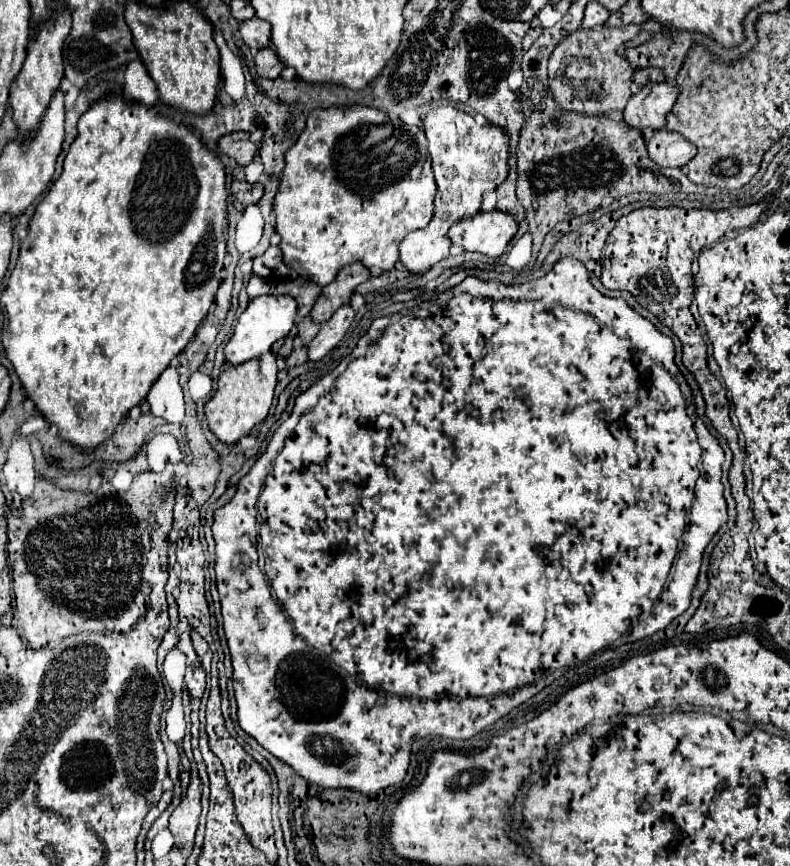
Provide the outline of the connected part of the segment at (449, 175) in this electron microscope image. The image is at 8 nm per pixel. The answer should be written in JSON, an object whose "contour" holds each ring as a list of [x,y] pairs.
{"contour":[[[452,105],[436,107],[422,117],[424,133],[428,137],[430,161],[436,177],[436,213],[426,229],[408,233],[400,243],[400,261],[410,273],[424,273],[432,265],[448,257],[450,237],[448,229],[462,217],[472,217],[482,207],[482,197],[486,191],[500,187],[508,175],[510,157],[510,135],[504,127],[494,123],[476,123],[474,115],[460,111]]]}

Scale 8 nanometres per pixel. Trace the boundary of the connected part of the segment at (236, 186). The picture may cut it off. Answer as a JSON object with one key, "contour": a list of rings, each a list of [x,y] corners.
{"contour":[[[234,181],[232,183],[232,195],[234,195],[234,207],[238,211],[244,211],[248,205],[254,205],[262,199],[264,187],[260,183],[246,183],[246,181]]]}

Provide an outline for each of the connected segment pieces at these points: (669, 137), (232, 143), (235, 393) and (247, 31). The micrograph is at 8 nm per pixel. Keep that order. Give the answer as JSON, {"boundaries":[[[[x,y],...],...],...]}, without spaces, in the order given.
{"boundaries":[[[[668,129],[654,131],[646,149],[650,159],[662,167],[684,167],[696,155],[696,147],[692,143]]],[[[246,131],[224,135],[218,141],[218,145],[220,145],[220,151],[224,151],[228,157],[232,157],[240,165],[248,165],[260,149],[260,143],[252,141],[250,133],[246,133]]],[[[268,351],[258,359],[250,359],[250,363],[240,363],[238,367],[230,365],[218,377],[218,387],[214,397],[206,403],[204,413],[208,417],[210,429],[224,441],[236,443],[240,437],[252,431],[256,423],[260,423],[272,405],[274,389],[278,383],[278,355]]],[[[258,17],[240,23],[240,35],[252,51],[270,47],[270,25]]]]}

